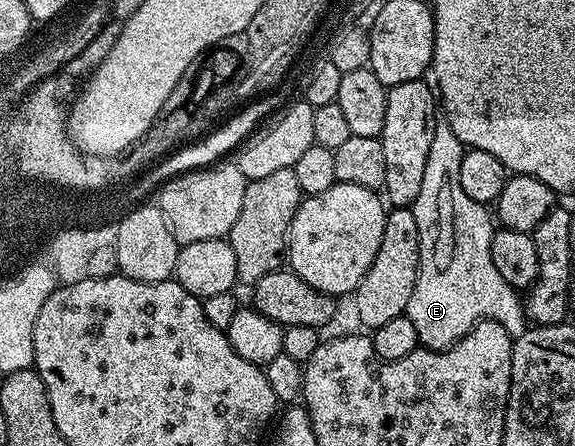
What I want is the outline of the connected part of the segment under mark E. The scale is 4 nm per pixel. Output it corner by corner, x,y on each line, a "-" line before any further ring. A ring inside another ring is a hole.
443,119
438,120
431,139
431,151
427,151
423,187
419,187
419,195
411,206
415,224
419,227
419,267
407,315
415,326
417,344
422,349
449,349
460,337
467,335
467,331
471,331
476,321
482,319
499,323
515,339
527,328
525,308
518,290
513,289
507,279
499,275
495,263
491,263
494,218
486,206
475,203
475,199
469,198
463,187
459,187
459,163
463,163
466,148
453,134
449,124

